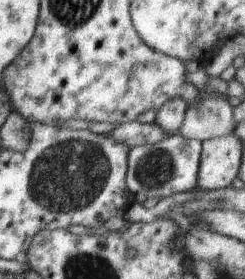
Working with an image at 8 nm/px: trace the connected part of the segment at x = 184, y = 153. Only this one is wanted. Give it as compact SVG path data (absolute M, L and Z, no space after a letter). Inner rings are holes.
M177 134L158 143L130 148L128 153L127 186L133 199L143 202L158 197L160 200L182 192L198 189L202 142Z

